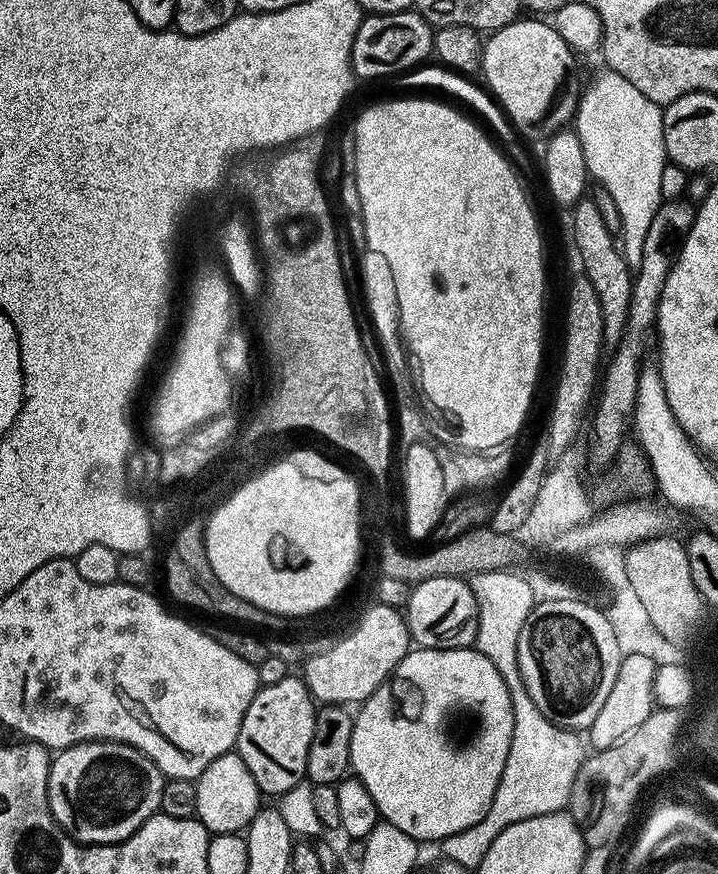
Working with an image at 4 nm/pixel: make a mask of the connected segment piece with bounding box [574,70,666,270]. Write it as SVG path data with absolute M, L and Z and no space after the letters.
M604 70L604 73L589 88L583 89L580 103L574 117L574 131L582 142L582 154L586 158L589 177L601 184L610 192L621 215L622 235L618 244L624 254L628 267L635 270L642 266L642 246L646 242L646 234L650 231L650 222L654 222L654 214L661 206L660 187L662 186L662 170L666 163L664 155L664 131L661 105L650 102L642 90L630 86L626 78L616 72Z

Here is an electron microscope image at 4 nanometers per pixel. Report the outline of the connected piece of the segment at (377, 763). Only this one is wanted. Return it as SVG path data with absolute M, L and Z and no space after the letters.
M475 647L470 648L421 648L409 651L407 656L398 662L398 666L392 671L390 679L374 694L370 694L367 700L359 705L352 721L352 737L350 738L350 768L354 776L365 784L371 798L377 804L379 815L385 821L392 823L399 830L405 831L417 842L433 840L439 842L450 834L458 834L474 822L482 822L490 802L494 798L494 790L498 790L498 782L502 778L502 770L506 766L506 758L510 754L510 738L514 734L514 714L510 694L506 690L506 682L502 682L502 674Z

